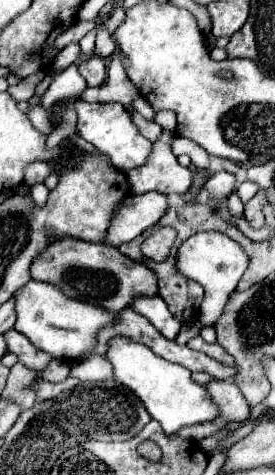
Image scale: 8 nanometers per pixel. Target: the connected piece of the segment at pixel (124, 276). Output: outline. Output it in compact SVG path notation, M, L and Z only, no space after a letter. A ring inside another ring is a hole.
M63 236L51 242L43 252L39 252L31 264L31 278L39 282L49 282L69 298L95 304L107 312L119 312L131 304L137 296L155 296L157 280L155 274L143 266L123 256L111 244L93 244L79 238Z

